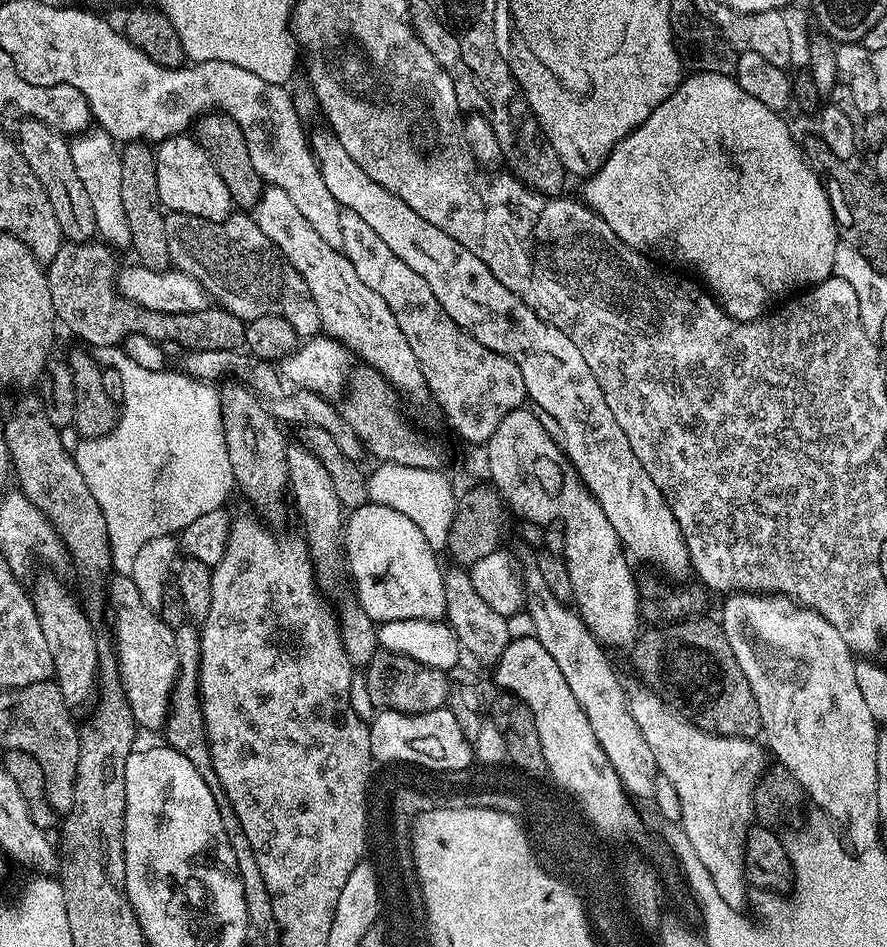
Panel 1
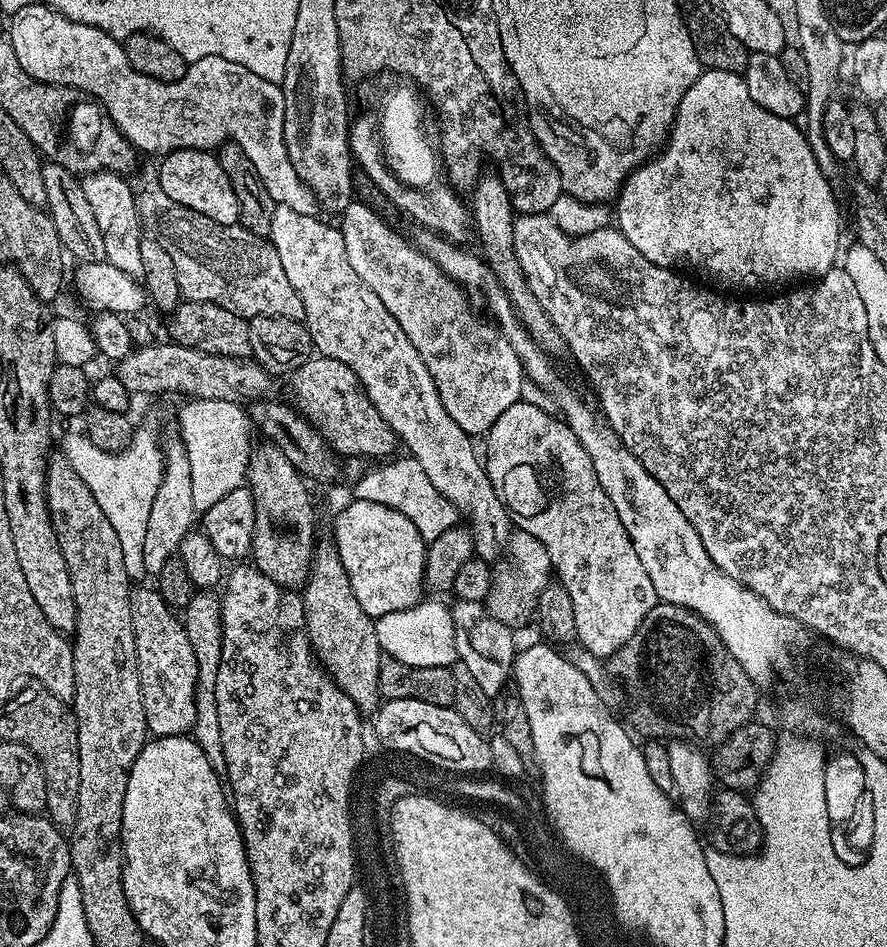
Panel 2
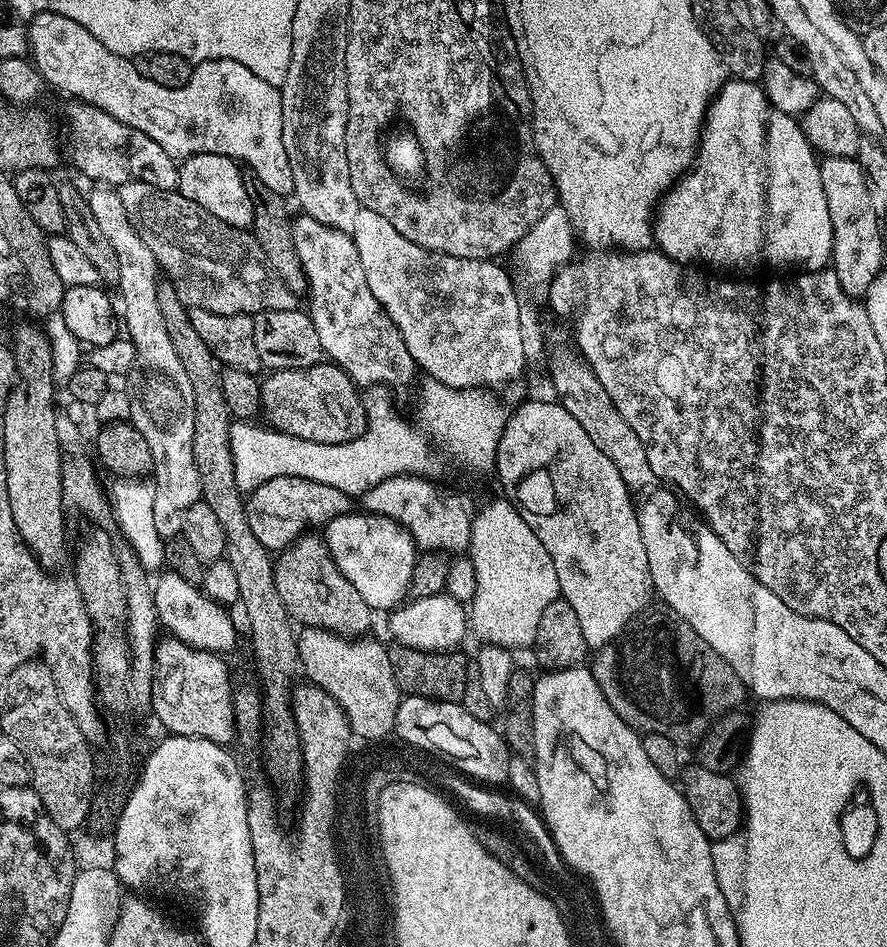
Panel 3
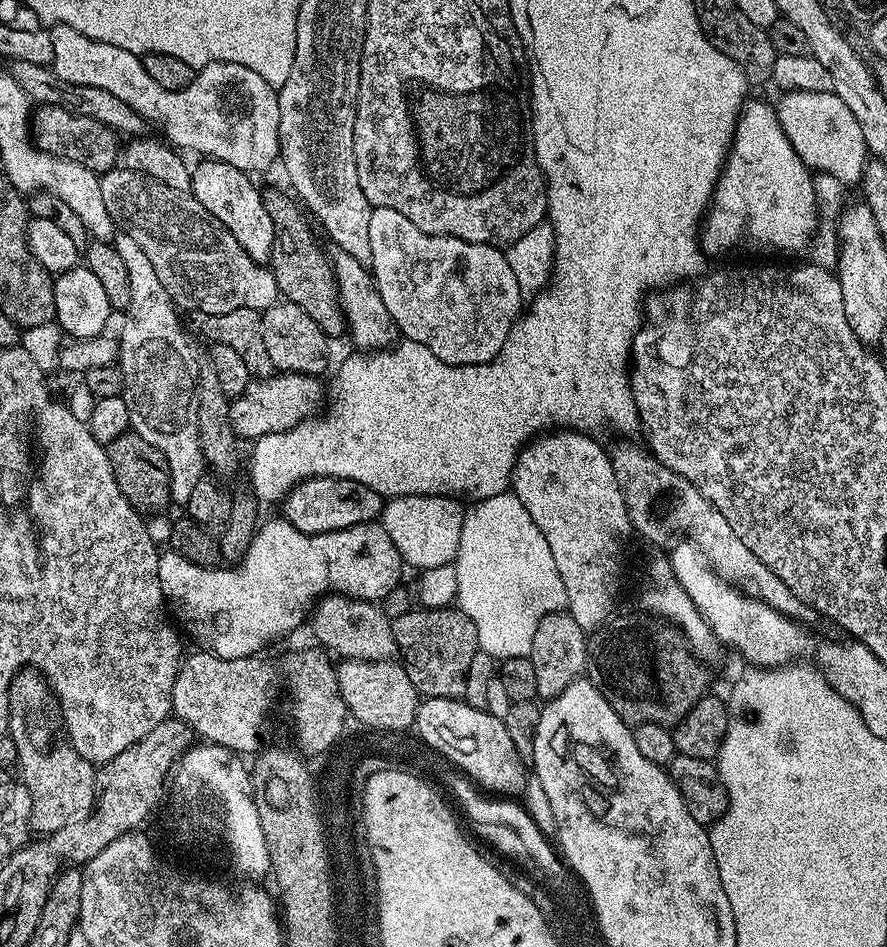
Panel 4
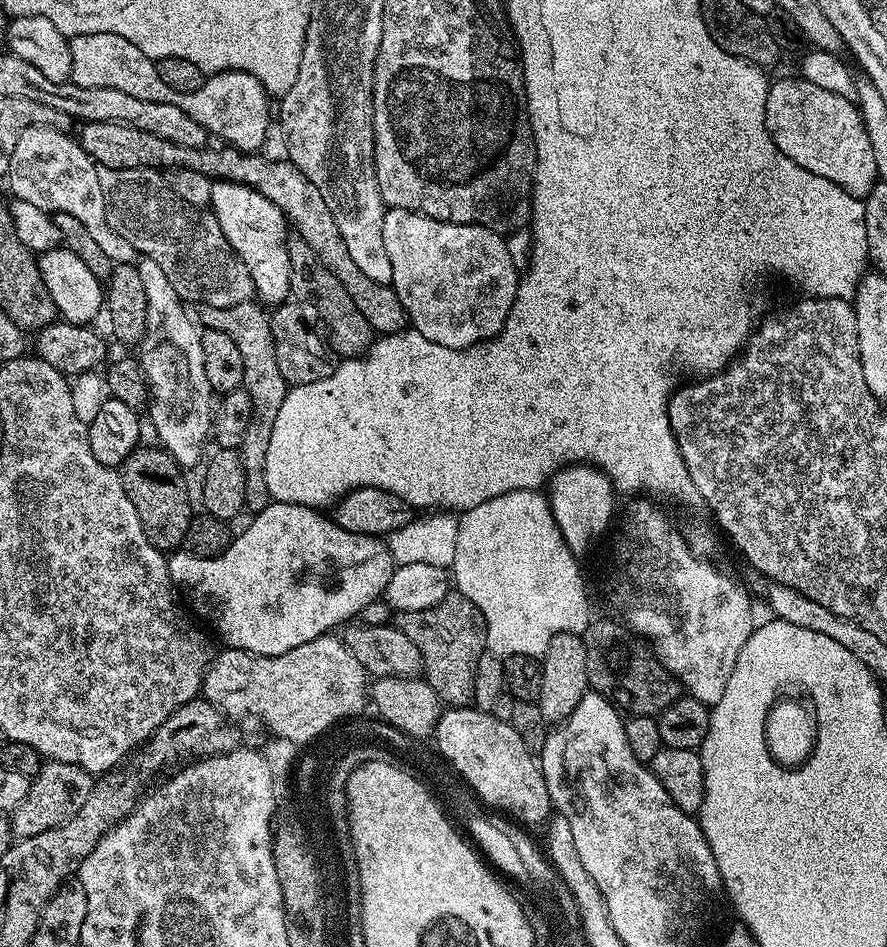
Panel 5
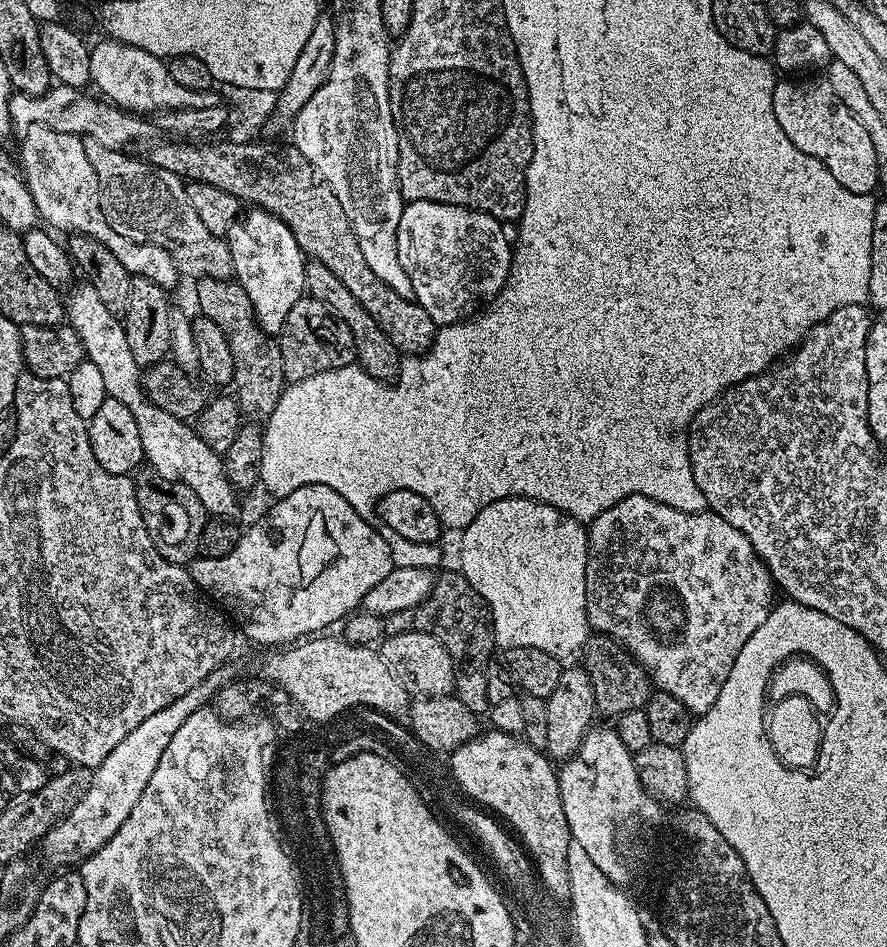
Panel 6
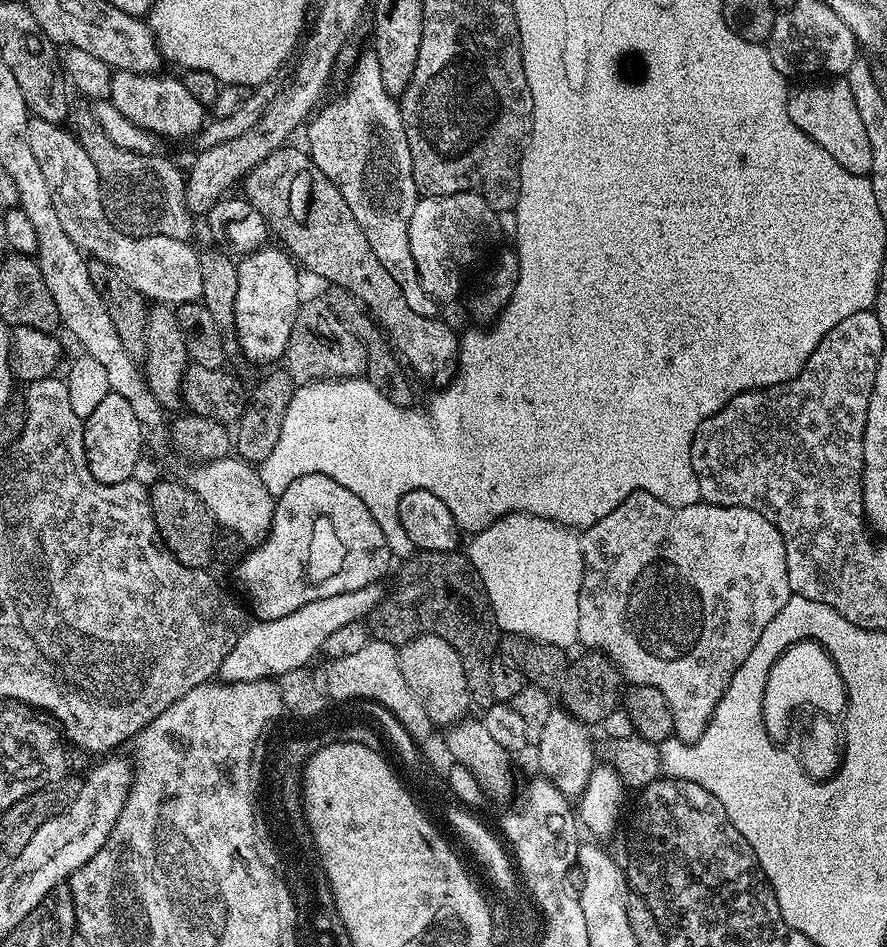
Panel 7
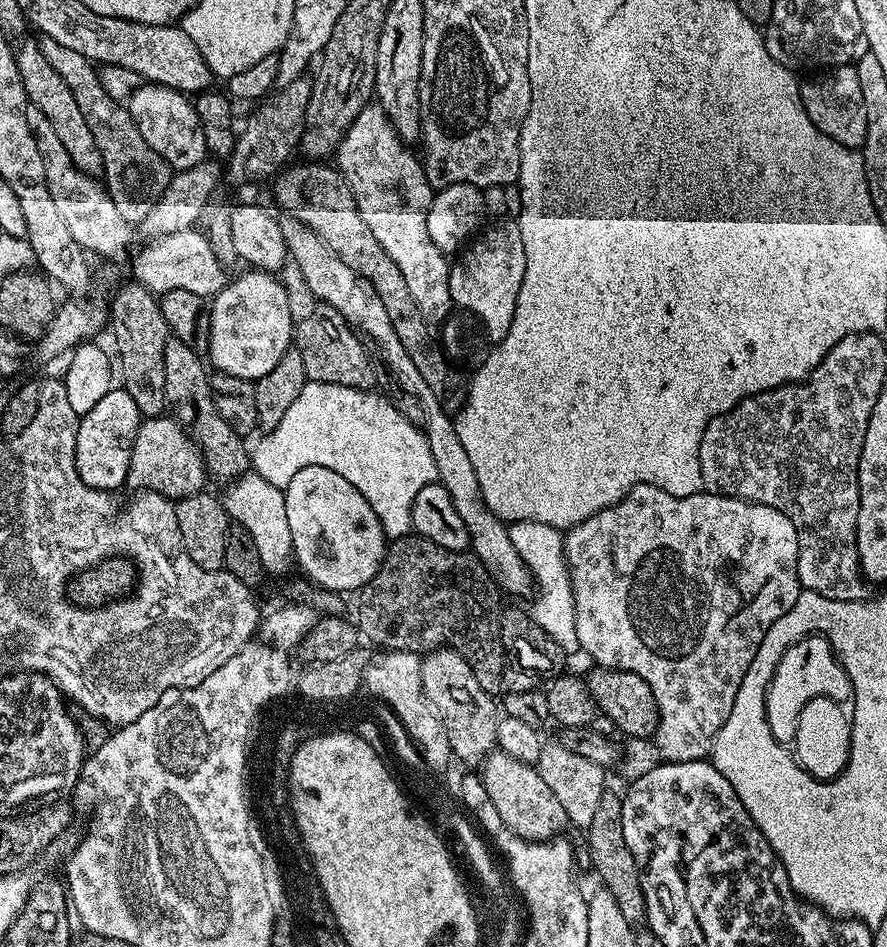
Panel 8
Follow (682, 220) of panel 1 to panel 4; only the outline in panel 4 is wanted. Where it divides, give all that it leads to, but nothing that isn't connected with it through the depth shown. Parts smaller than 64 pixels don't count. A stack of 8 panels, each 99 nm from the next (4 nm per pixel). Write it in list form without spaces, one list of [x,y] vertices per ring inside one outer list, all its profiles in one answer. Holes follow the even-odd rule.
[[[749,99],[740,111],[728,159],[720,171],[716,188],[712,191],[712,202],[702,221],[700,243],[705,253],[800,252],[817,235],[816,220],[818,205],[813,173],[804,165],[802,158],[798,158],[798,150],[790,146],[790,138],[786,138],[778,122],[775,107],[764,100]]]

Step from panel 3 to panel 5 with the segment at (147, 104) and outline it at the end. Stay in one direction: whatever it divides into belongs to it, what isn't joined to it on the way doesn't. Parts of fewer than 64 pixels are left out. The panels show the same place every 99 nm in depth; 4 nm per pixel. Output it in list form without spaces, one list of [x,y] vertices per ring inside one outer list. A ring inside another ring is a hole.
[[[86,34],[85,36],[74,36],[70,40],[72,46],[72,74],[71,83],[78,86],[110,86],[110,90],[123,90],[125,94],[134,94],[134,98],[142,98],[143,100],[153,100],[154,102],[170,102],[174,106],[178,106],[182,110],[186,110],[188,116],[203,118],[207,121],[206,127],[213,137],[221,136],[221,141],[227,142],[231,147],[239,148],[242,152],[260,152],[263,149],[264,139],[268,136],[268,103],[270,97],[265,92],[263,86],[258,82],[258,78],[254,78],[245,72],[217,72],[209,75],[201,88],[193,92],[175,92],[170,90],[170,86],[166,86],[166,82],[162,82],[162,78],[158,78],[158,70],[156,69],[156,61],[149,58],[146,54],[142,54],[142,50],[138,50],[138,46],[134,46],[134,42],[126,42],[126,38],[118,38],[118,34]]]

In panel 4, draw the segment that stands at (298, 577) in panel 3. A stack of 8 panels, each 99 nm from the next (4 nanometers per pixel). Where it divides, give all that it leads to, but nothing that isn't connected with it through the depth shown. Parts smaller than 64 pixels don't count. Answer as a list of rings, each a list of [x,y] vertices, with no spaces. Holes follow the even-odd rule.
[[[329,594],[316,601],[311,613],[312,636],[323,651],[340,660],[382,662],[397,655],[394,630],[379,603],[355,600],[353,596]]]

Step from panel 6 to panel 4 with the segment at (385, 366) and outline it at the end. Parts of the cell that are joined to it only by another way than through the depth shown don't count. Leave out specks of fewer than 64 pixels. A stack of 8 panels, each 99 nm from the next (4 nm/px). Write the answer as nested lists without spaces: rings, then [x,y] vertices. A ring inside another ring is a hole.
[[[266,187],[262,192],[264,205],[270,214],[270,222],[274,222],[274,246],[270,267],[278,290],[287,303],[302,306],[302,310],[306,310],[306,314],[310,314],[310,318],[318,322],[325,336],[343,337],[346,332],[346,321],[329,257],[327,255],[324,257],[316,245],[316,236],[308,225],[309,217],[302,211],[301,205],[287,191],[285,192],[280,188]]]

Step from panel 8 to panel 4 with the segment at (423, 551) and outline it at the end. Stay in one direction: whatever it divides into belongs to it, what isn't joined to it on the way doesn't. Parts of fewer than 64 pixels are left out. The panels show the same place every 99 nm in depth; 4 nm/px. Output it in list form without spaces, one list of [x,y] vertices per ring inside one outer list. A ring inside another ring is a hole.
[[[459,607],[425,608],[390,621],[399,659],[421,697],[458,700],[466,694],[466,674],[474,654],[481,651],[474,622]]]

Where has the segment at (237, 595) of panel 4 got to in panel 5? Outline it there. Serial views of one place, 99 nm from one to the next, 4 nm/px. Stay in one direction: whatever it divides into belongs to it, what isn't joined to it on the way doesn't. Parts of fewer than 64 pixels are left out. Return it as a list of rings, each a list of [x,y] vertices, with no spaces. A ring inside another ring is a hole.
[[[269,502],[261,512],[251,517],[252,521],[244,528],[244,533],[233,539],[230,547],[221,556],[194,556],[187,550],[176,550],[167,557],[168,569],[173,585],[182,593],[183,599],[192,603],[192,608],[204,620],[212,623],[212,628],[225,641],[227,647],[237,648],[243,652],[251,652],[253,656],[277,656],[286,654],[286,650],[294,650],[294,646],[302,646],[306,642],[314,642],[314,638],[329,635],[333,630],[355,621],[362,609],[370,606],[370,602],[381,599],[386,586],[392,577],[394,561],[387,543],[379,536],[367,536],[346,530],[336,524],[331,515],[323,516],[323,511],[307,508],[304,504],[278,504]]]

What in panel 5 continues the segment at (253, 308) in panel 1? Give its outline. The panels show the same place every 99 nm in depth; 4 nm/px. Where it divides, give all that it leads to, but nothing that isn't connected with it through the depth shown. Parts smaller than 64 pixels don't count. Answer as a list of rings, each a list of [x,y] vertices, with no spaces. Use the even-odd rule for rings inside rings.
[[[98,167],[98,182],[102,186],[108,224],[119,236],[126,238],[126,242],[130,242],[130,246],[134,246],[141,257],[162,266],[162,274],[170,278],[170,286],[174,286],[181,300],[189,305],[229,308],[253,299],[254,282],[250,278],[250,270],[246,262],[238,258],[230,242],[226,242],[226,234],[222,234],[222,226],[218,226],[215,215],[205,214],[201,209],[182,202],[182,198],[178,198],[178,194],[170,190],[163,171],[154,168],[118,170]]]

